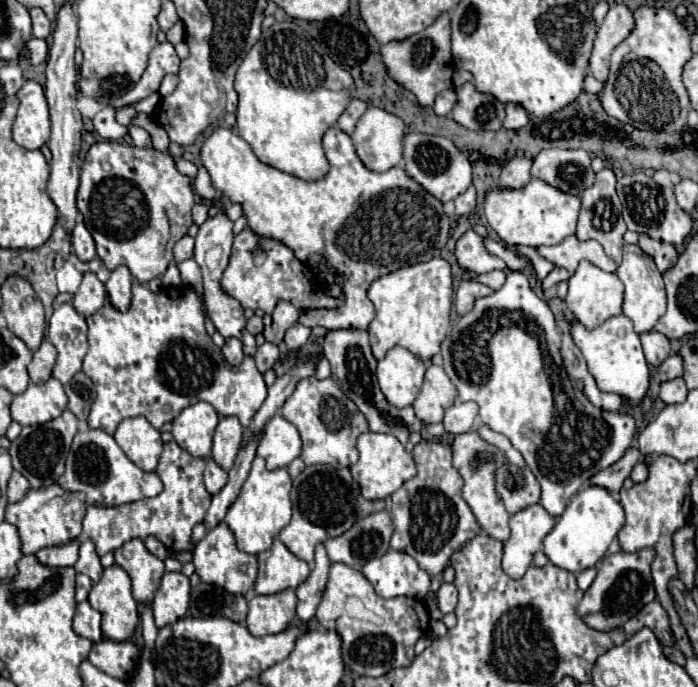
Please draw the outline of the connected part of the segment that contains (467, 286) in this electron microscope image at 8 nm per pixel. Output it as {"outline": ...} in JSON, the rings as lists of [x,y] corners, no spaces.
{"outline":[[[462,281],[458,291],[456,291],[456,299],[454,299],[454,307],[456,307],[458,315],[468,313],[470,305],[474,303],[474,299],[486,297],[490,293],[494,293],[494,291],[490,287],[486,287],[486,285],[480,285],[476,281]]]}

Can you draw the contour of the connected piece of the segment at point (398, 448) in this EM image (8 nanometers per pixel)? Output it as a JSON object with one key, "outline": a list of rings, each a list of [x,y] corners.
{"outline":[[[368,431],[362,437],[358,437],[358,453],[360,453],[360,459],[358,459],[358,463],[354,463],[350,467],[350,473],[352,473],[354,481],[360,485],[360,491],[362,491],[364,499],[370,499],[370,501],[386,499],[404,481],[408,481],[416,475],[412,455],[404,449],[404,445],[396,437]]]}

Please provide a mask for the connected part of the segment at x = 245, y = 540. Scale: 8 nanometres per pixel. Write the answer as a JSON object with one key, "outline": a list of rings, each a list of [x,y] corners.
{"outline":[[[262,457],[254,459],[254,465],[250,469],[250,475],[246,483],[242,485],[242,491],[236,499],[236,503],[228,509],[224,523],[228,529],[234,533],[236,547],[244,553],[258,555],[266,551],[274,537],[290,523],[292,517],[292,503],[290,503],[290,489],[292,489],[292,479],[286,473],[286,469],[274,469],[268,471]]]}

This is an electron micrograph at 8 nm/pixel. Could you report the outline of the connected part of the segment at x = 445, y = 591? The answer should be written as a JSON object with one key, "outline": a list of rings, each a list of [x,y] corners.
{"outline":[[[442,583],[438,589],[438,607],[442,613],[452,613],[458,603],[458,591],[452,583]]]}

